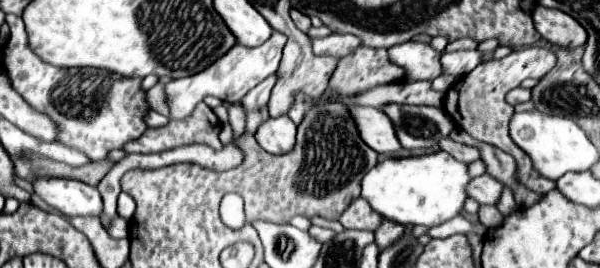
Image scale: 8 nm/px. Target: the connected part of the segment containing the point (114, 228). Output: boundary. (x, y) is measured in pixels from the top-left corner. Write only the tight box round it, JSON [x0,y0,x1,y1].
[109,217,130,239]

